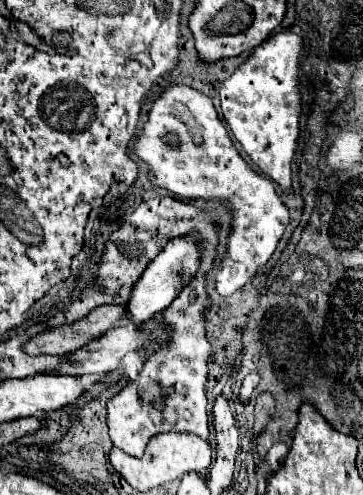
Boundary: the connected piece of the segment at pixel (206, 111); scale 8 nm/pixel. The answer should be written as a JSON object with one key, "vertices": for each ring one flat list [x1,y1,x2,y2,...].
{"vertices":[[169,85,165,87,163,95,153,103,149,111,149,121,145,123,143,135,135,143,135,153,141,161,145,161,151,169,149,181,157,187,163,187,167,191,173,191,183,197,191,199,223,199,227,201,235,211,233,221,233,233,227,243,227,257,223,261,221,271,217,271,217,291,219,295,231,295,237,289,241,289,259,267,263,267,273,251,277,249,277,243,289,223,289,211,283,205,281,197,275,191,275,185,267,181,263,175,255,173,245,159,239,155,239,151,233,147,231,137,223,123,217,117,217,111,207,95,203,95,197,89,185,87,185,85]]}

